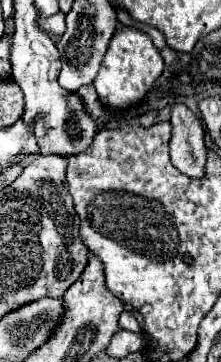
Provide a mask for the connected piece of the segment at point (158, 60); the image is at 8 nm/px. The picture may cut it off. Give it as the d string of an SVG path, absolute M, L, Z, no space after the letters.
M120 26L108 44L100 70L94 78L94 88L100 94L102 104L112 108L128 108L128 104L138 104L140 98L146 96L148 88L152 88L160 72L162 72L162 56L154 48L150 36L134 26Z

